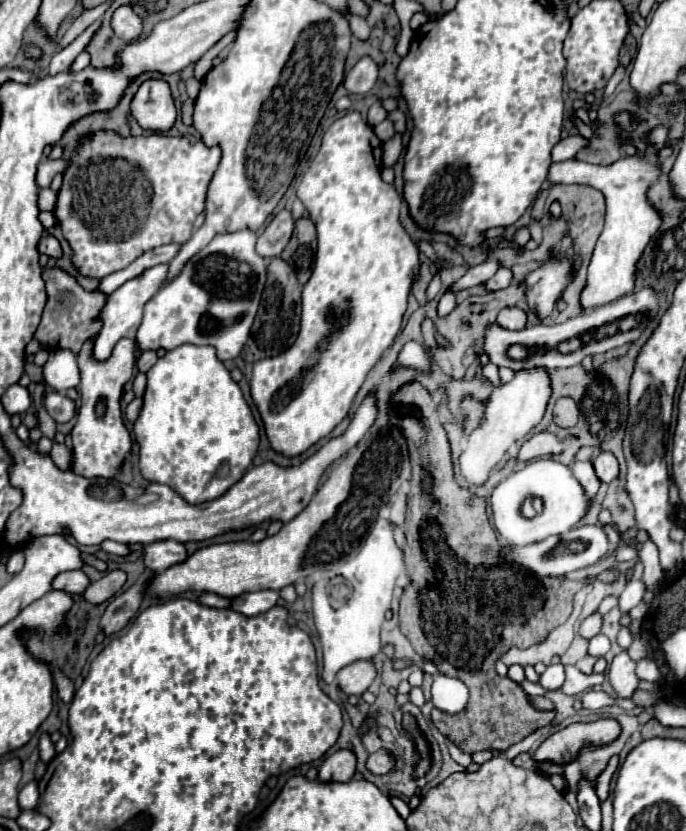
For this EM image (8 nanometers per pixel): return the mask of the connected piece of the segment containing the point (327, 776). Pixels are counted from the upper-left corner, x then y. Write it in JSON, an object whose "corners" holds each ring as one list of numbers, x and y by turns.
{"corners":[[350,750,330,754,318,768,320,782,350,782,356,772,356,756]]}

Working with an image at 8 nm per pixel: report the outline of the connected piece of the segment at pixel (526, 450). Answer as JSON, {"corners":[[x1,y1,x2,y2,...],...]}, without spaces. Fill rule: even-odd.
{"corners":[[540,432,540,434,534,434,530,436,520,452,518,452,518,460,532,460,532,458,542,458,542,456,556,456,560,454,564,448,562,440,552,434,552,432]]}

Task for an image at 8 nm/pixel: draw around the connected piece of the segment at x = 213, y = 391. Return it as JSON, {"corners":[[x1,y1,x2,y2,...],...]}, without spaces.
{"corners":[[180,346,178,350,170,350,166,352,166,356,158,358,158,362,148,370,148,386,144,392,144,406,142,412,134,424,134,434,136,434,136,442,140,446,140,472,146,480,150,482,160,482,160,484,168,484,170,488,178,490,178,494,184,496,186,502,190,504,200,504,212,498,218,498,220,494,224,494,242,474,244,470,252,464,252,458,258,450,258,442,260,442,260,434,258,434,258,424,254,422,254,416,246,404,246,400,242,398,242,390,240,386,230,378,230,372,224,368,222,362,218,362,216,358,216,350,212,346]]}

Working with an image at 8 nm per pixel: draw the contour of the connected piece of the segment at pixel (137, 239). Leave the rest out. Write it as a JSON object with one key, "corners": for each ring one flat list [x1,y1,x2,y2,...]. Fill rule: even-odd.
{"corners":[[96,130,90,134,80,136,78,146,74,148,74,152,68,158,68,166,64,170,64,182,62,188,58,192,58,200,56,200,56,208,54,208,54,216,58,220,58,226,62,228,64,238,68,240,70,248,72,248,72,264,76,266,76,270,86,276,86,278,104,278,116,270,126,268,130,262,134,262,134,258,142,256,144,252,162,246,162,244,184,244,190,236,192,236,192,228,194,228,194,220,198,214,202,214,204,210,204,198,206,198,206,188,208,182,216,170,220,162,220,150,218,148,206,148,202,142,190,142,186,136,168,136,168,134,160,134,160,132,152,132,152,134,142,134,142,136,120,136,114,130]]}

